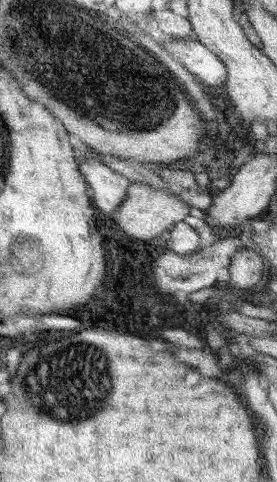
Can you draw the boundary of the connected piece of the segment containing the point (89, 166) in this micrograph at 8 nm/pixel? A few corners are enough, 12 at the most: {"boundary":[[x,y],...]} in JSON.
{"boundary":[[83,150],[80,173],[104,213],[118,209],[130,180]]}

